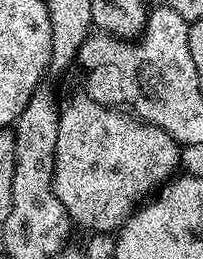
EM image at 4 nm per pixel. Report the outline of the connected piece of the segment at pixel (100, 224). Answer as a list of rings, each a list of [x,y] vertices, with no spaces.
[[[82,100],[62,109],[59,120],[59,140],[55,140],[53,157],[53,191],[74,223],[86,226],[89,232],[113,232],[133,213],[142,200],[178,173],[182,147],[159,127],[130,116],[117,108]]]

